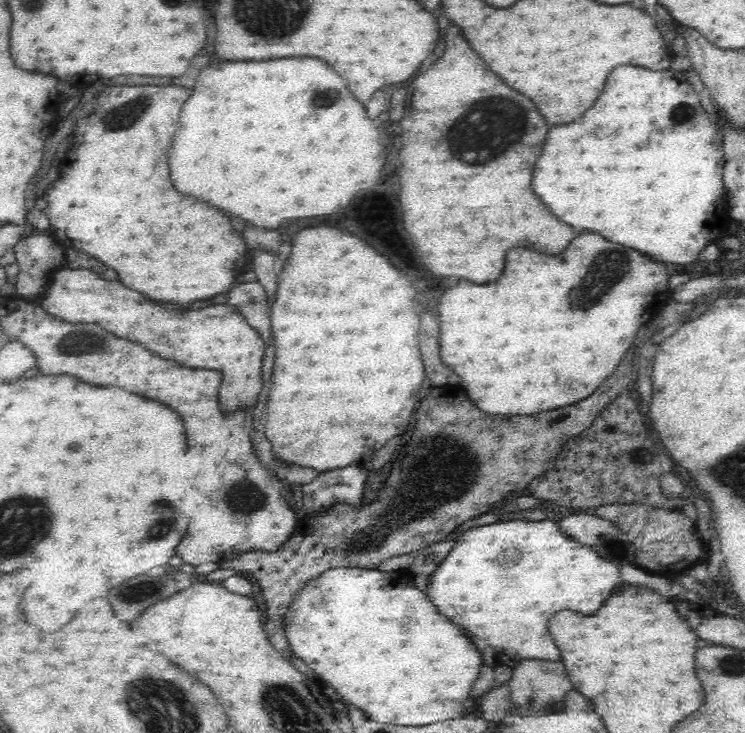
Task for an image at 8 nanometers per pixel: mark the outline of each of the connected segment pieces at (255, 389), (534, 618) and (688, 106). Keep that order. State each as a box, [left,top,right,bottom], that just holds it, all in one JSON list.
[[38,270,264,416],[428,521,626,660],[532,66,726,264]]

